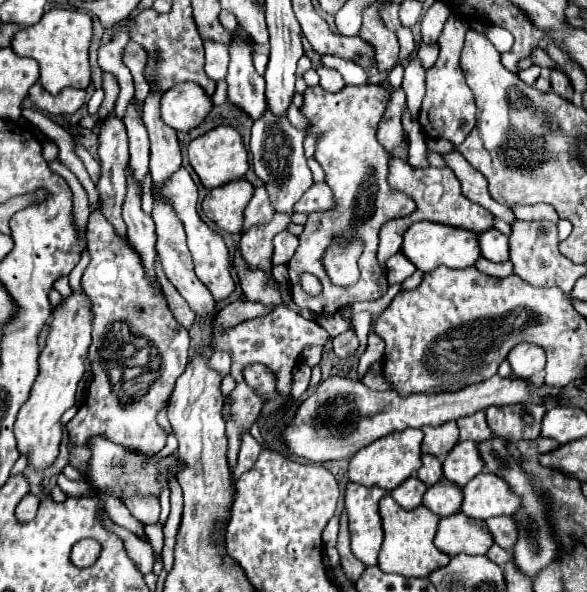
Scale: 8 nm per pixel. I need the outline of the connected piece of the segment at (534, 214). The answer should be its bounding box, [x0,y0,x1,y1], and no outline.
[511,205,559,223]

